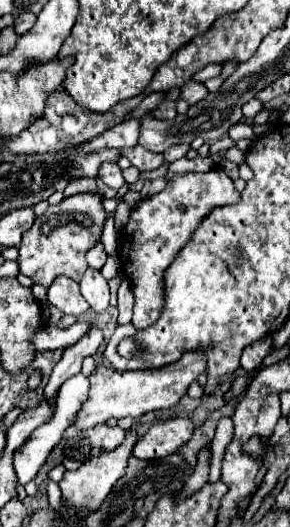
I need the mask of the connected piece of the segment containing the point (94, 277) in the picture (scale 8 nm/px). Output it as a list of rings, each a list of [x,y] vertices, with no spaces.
[[[89,267],[83,273],[81,293],[95,313],[101,313],[109,307],[109,285],[107,285],[107,279],[101,275],[101,271]]]

